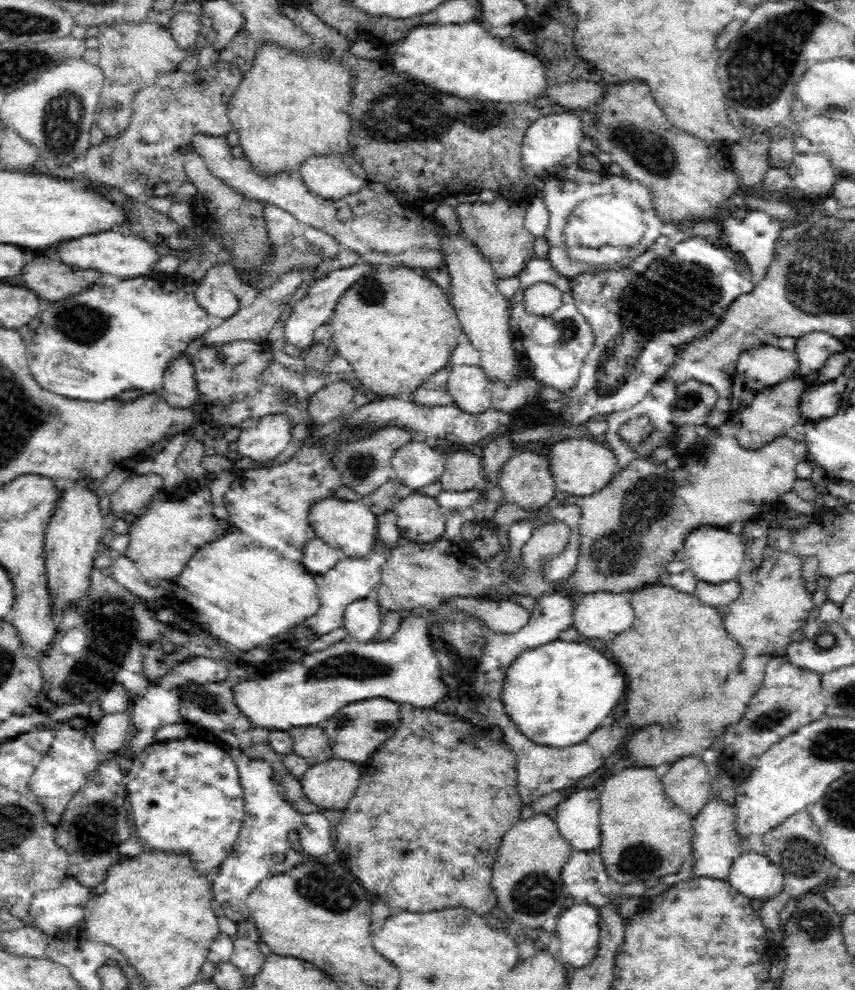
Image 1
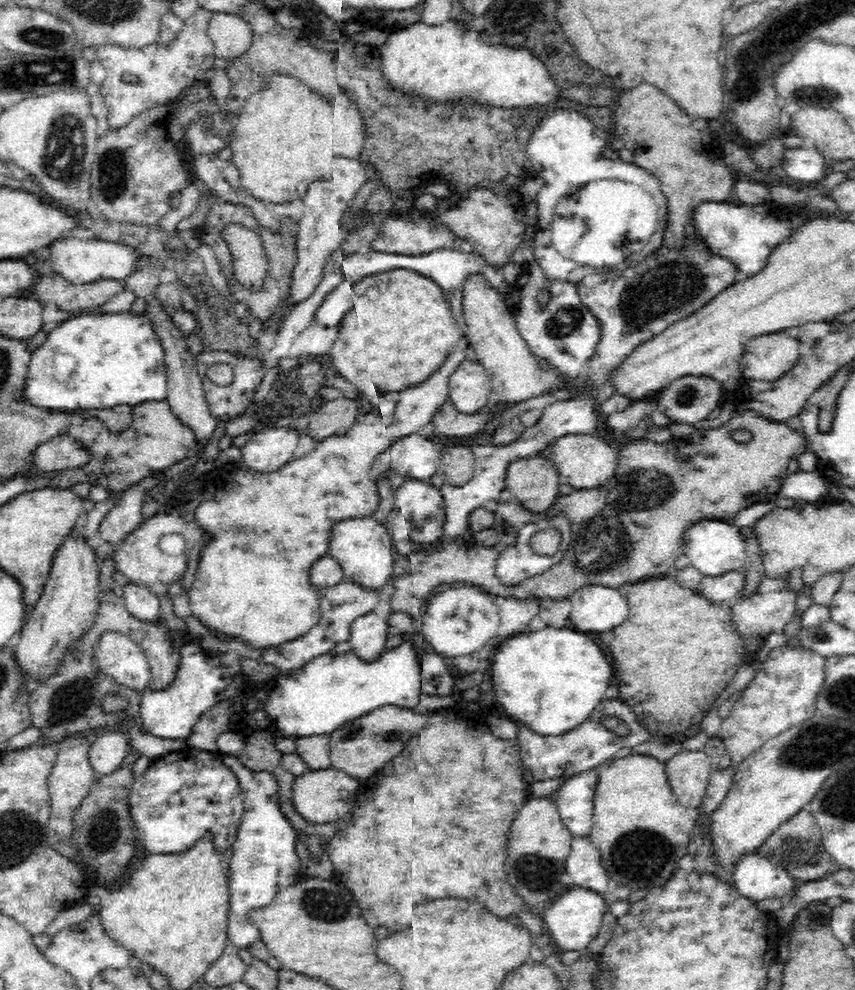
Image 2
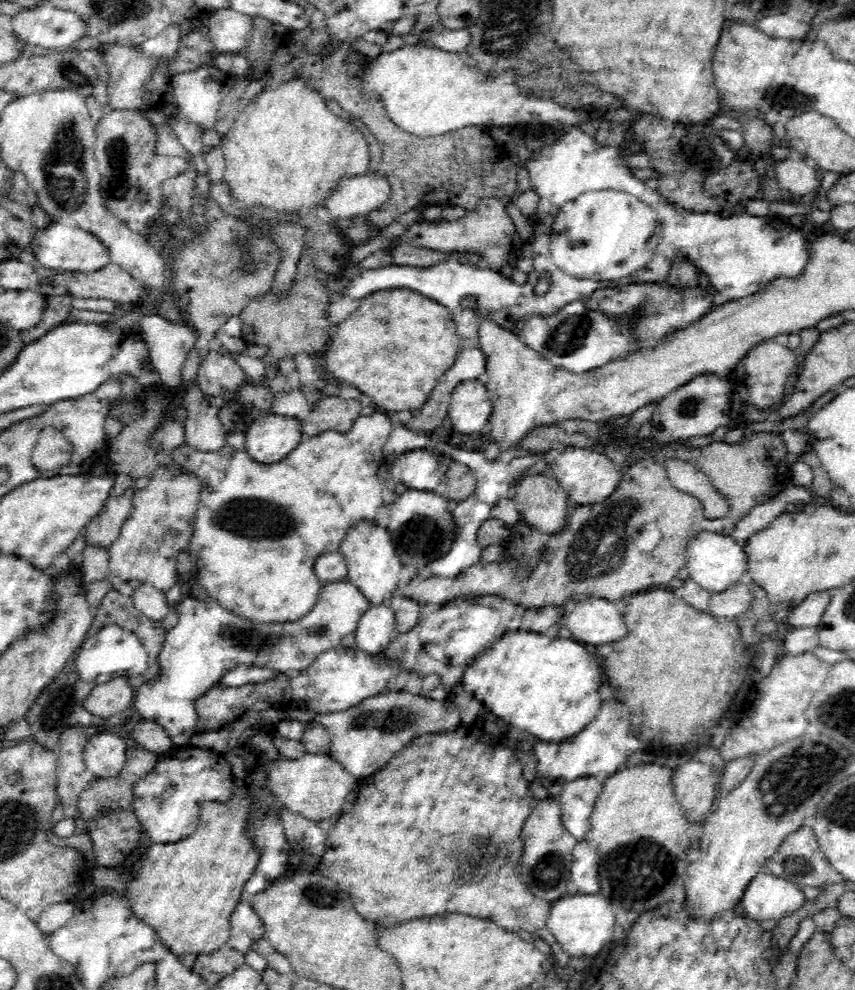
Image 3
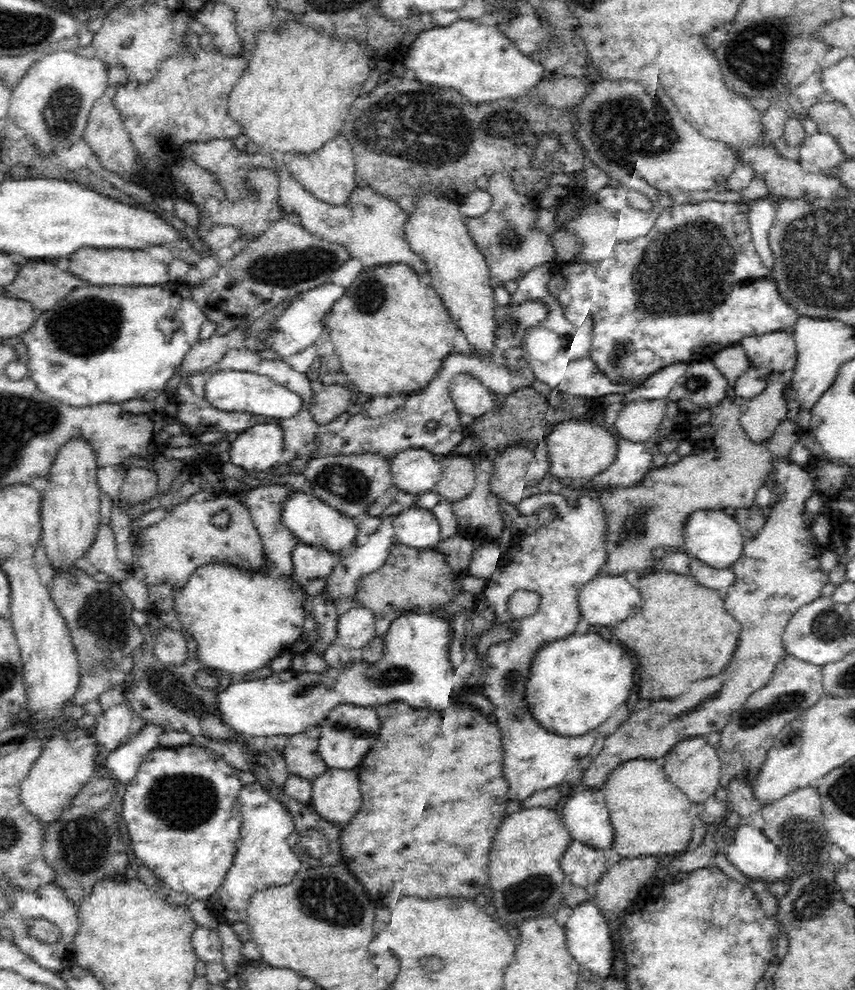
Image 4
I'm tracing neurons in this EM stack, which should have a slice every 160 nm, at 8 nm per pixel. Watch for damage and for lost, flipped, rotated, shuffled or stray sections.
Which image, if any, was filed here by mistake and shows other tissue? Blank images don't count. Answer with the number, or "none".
none

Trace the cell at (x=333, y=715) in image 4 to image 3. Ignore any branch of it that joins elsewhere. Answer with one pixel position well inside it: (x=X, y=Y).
(x=363, y=738)

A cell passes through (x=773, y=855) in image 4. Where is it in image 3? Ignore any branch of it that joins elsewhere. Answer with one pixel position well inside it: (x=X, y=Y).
(x=767, y=897)

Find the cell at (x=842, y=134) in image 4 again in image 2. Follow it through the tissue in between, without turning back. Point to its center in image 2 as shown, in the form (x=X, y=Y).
(x=833, y=137)

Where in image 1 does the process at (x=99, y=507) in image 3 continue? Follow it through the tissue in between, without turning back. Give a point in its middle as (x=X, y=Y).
(x=12, y=527)

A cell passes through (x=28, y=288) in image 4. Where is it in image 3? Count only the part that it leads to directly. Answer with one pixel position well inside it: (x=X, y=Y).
(x=111, y=283)

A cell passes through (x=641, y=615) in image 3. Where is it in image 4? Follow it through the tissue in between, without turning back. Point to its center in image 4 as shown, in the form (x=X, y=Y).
(x=683, y=634)

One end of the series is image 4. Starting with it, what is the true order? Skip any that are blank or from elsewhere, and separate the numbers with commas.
4, 1, 2, 3

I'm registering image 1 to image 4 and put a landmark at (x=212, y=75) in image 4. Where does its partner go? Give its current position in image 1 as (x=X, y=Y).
(x=215, y=64)

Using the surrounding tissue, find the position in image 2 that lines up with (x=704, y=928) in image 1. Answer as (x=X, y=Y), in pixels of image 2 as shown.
(x=703, y=918)

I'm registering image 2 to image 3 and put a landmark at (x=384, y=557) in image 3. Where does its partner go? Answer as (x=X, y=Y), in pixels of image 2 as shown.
(x=385, y=567)

